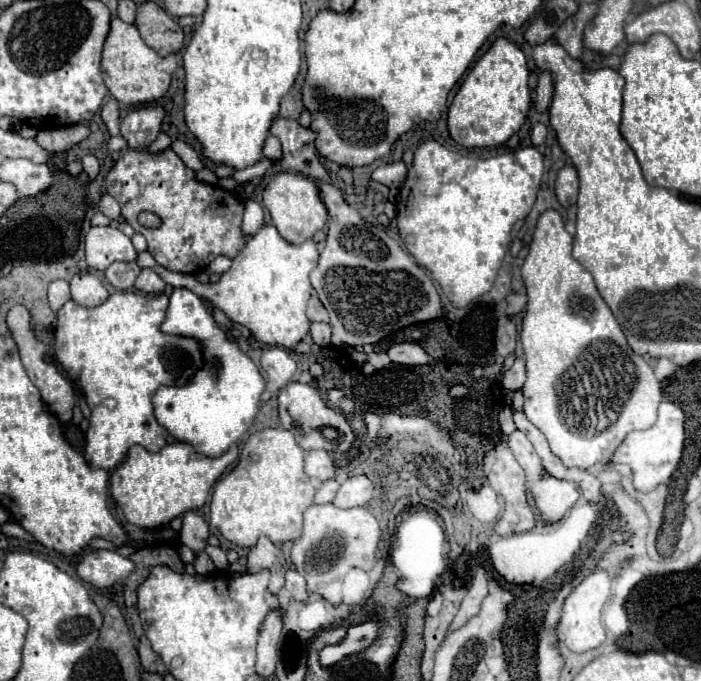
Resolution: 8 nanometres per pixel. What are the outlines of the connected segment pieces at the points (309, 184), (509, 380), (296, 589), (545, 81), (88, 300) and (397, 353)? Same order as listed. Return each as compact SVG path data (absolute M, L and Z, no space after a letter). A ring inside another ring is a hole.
M290 171L278 173L264 189L264 207L270 211L272 225L280 231L280 235L288 239L288 243L296 245L304 243L304 239L312 239L314 233L324 229L328 221L328 213L318 197L314 179L308 179L302 173L290 173Z
M516 359L514 365L504 371L504 375L500 379L500 385L506 391L518 391L518 389L522 389L524 381L526 381L526 365L524 365L522 359Z
M294 569L286 571L286 589L292 593L292 597L294 597L296 601L304 601L304 599L308 597L308 593L306 593L306 581L304 581L304 577L302 577L298 571L294 571Z
M542 71L540 79L538 79L538 87L536 87L536 109L542 113L550 107L554 95L554 79L550 71Z
M94 273L74 275L70 281L70 291L72 299L82 307L98 307L100 303L104 303L104 299L108 299L106 287Z
M400 343L400 345L392 345L388 349L390 361L396 365L406 365L406 367L414 367L414 365L426 365L432 363L432 359L424 353L424 349L418 343Z

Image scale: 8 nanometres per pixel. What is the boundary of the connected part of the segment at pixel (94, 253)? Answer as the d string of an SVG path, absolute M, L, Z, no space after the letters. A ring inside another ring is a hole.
M92 227L86 233L86 263L92 269L106 271L114 261L136 261L136 255L130 239L114 227Z

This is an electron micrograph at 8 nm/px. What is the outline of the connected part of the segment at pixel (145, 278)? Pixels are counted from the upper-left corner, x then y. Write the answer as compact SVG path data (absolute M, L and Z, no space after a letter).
M142 269L136 277L136 289L142 293L162 293L166 289L166 283L154 269Z

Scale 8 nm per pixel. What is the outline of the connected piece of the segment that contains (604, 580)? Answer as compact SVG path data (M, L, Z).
M596 569L594 573L590 573L576 589L572 589L572 593L566 597L564 601L564 609L562 609L562 619L560 619L560 631L566 637L566 645L570 651L574 653L584 653L584 651L592 651L596 647L600 647L606 641L606 633L600 621L600 611L606 603L606 599L610 597L610 579L604 571Z

